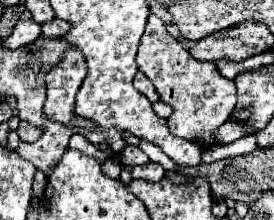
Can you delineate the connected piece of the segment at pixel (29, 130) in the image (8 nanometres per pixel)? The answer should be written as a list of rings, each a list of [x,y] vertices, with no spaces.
[[[24,121],[20,122],[16,132],[23,142],[35,142],[35,140],[39,140],[43,136],[43,128]]]

